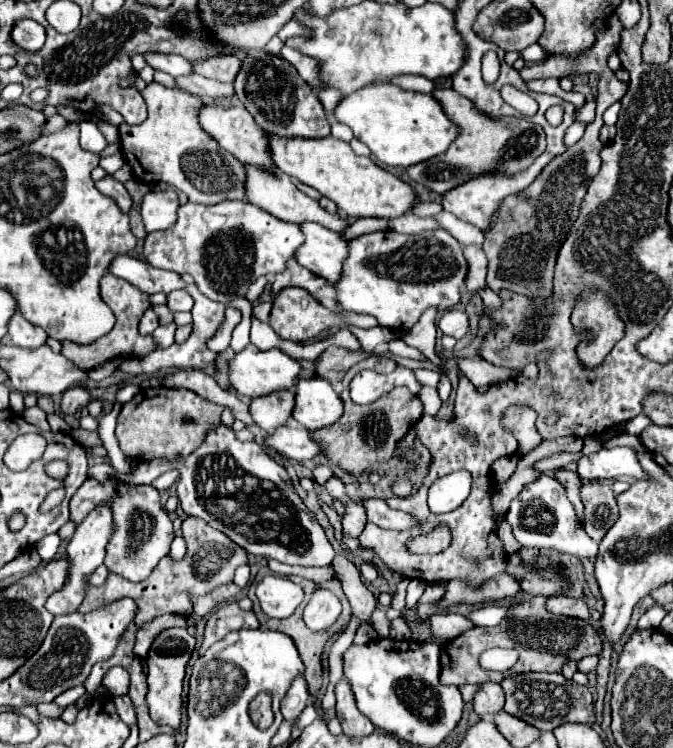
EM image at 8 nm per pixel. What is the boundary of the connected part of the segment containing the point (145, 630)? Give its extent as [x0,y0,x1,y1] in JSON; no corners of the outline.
[136,616,186,656]

